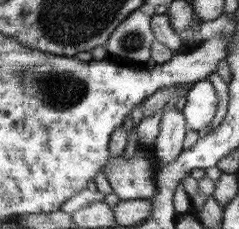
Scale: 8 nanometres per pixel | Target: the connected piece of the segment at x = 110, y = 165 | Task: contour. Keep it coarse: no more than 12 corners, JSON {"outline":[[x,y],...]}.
{"outline":[[141,146],[103,174],[120,200],[151,199],[157,159]]}

